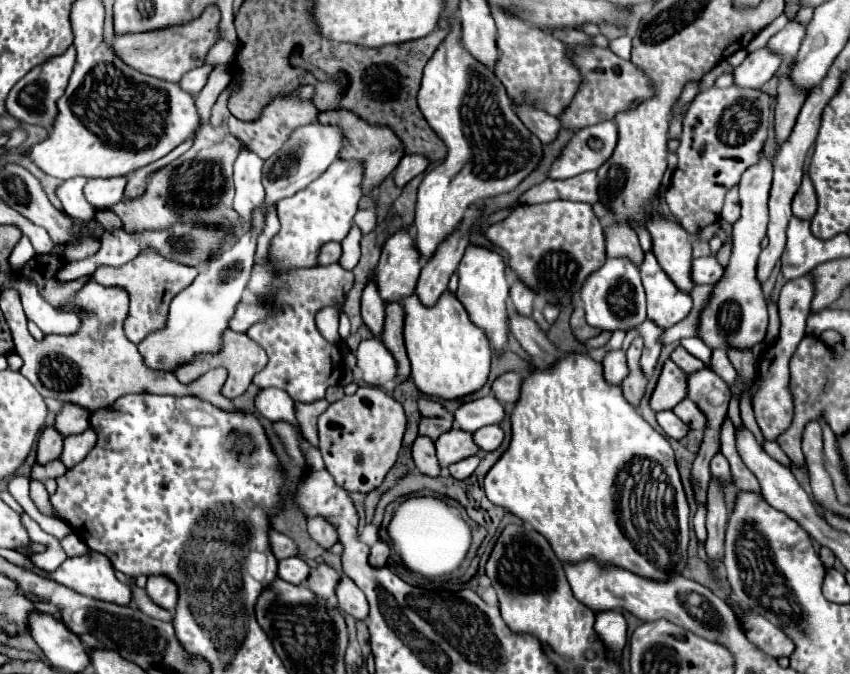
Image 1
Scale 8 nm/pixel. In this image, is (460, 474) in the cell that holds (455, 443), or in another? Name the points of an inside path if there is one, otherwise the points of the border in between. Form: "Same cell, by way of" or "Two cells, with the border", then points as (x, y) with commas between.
Two cells, with the border (446, 471), (451, 464), (455, 464), (455, 462), (459, 462), (459, 460), (465, 460), (465, 458), (469, 458), (469, 456), (479, 455)

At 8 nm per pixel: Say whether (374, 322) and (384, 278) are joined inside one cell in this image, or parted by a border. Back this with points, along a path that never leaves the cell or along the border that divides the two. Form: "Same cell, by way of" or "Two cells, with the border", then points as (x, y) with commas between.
Two cells, with the border (373, 280), (375, 281), (375, 286), (377, 287), (381, 300), (383, 300), (383, 302), (386, 305)

